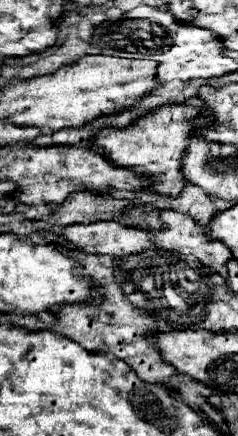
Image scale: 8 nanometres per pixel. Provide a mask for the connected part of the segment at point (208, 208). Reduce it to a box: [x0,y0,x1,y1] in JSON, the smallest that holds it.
[149,182,219,226]

